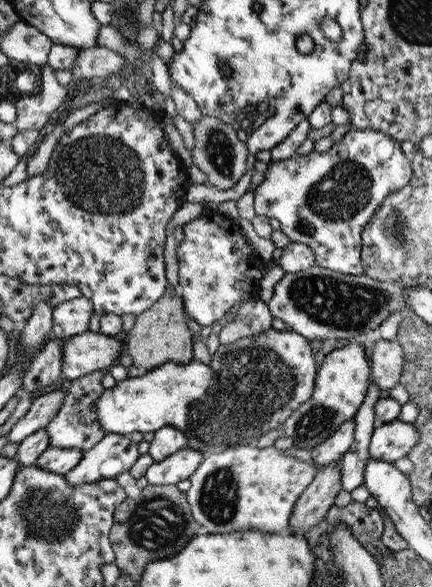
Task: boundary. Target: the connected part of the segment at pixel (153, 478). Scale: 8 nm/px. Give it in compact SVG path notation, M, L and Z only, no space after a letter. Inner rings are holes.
M182 449L174 454L167 456L166 459L161 461L154 461L154 464L150 466L145 473L146 479L148 479L149 485L162 487L162 486L176 486L176 484L182 480L188 479L199 465L202 463L204 454L196 449Z

